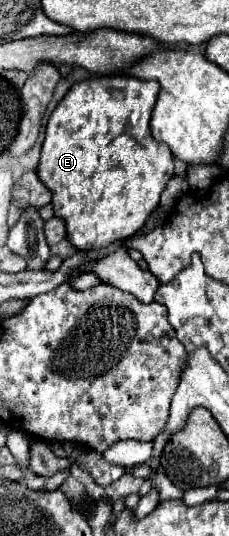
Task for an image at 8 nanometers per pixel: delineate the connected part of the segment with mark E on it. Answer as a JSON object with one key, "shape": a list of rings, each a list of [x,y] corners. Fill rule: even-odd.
{"shape":[[[91,76],[75,82],[49,116],[41,148],[39,178],[53,192],[55,216],[67,224],[67,238],[75,248],[103,248],[139,232],[157,208],[159,196],[173,176],[173,156],[165,144],[151,138],[149,120],[159,96],[159,84],[133,76]]]}

